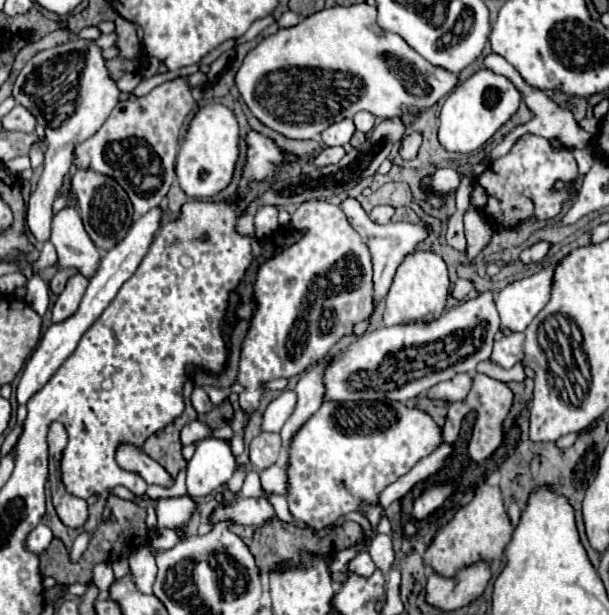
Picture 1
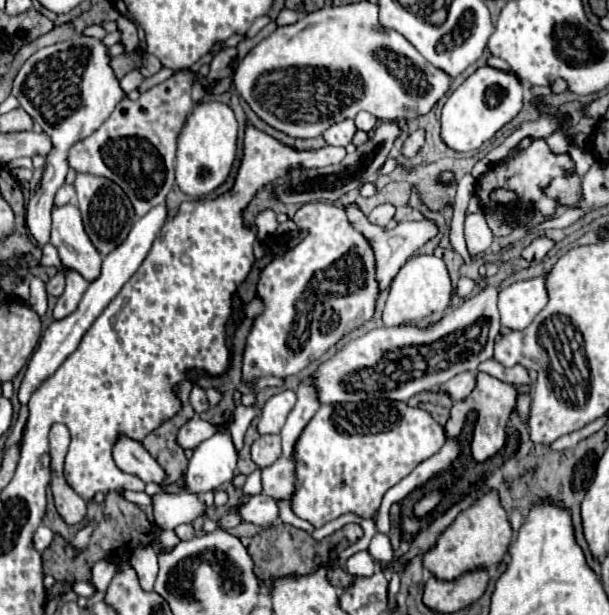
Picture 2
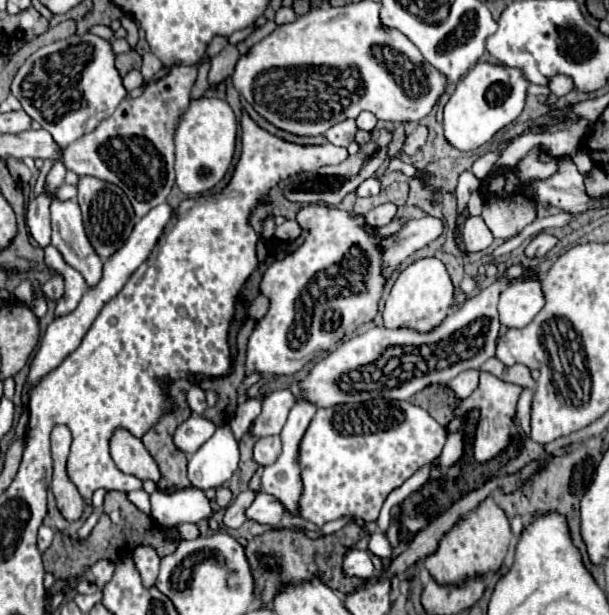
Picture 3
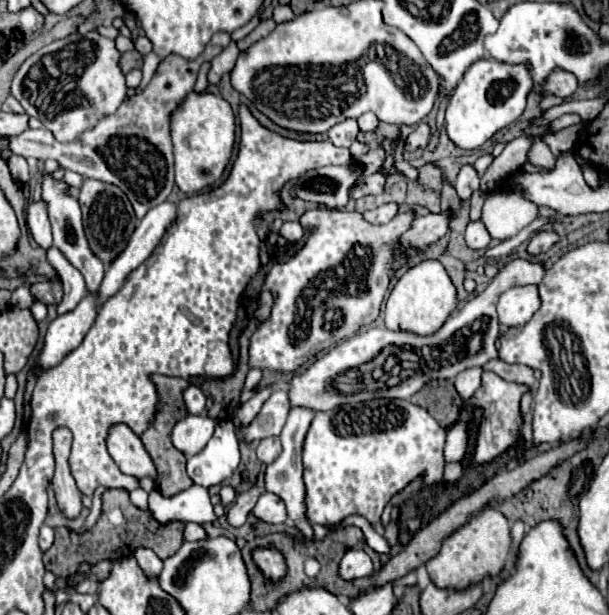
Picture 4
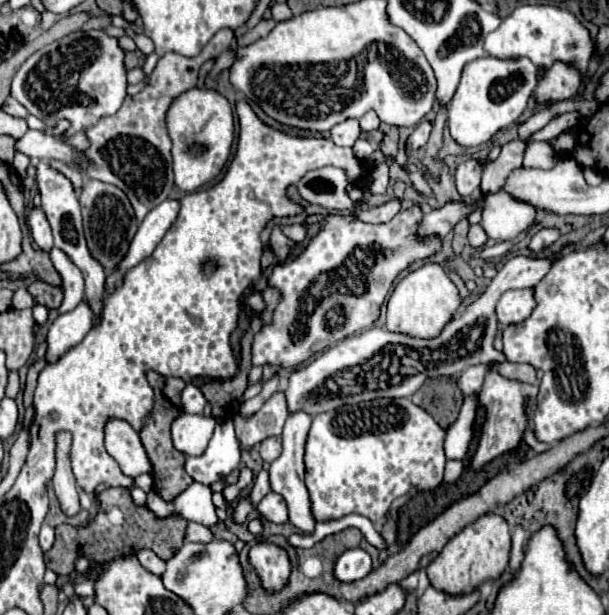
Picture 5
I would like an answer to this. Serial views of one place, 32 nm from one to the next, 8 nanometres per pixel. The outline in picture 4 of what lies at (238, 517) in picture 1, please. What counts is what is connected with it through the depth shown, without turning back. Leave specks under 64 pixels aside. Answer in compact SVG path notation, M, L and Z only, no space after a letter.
M264 492L258 498L258 502L250 510L250 514L256 520L268 522L268 524L282 524L282 522L286 522L286 506L282 506L282 500L276 494L270 494L270 492Z

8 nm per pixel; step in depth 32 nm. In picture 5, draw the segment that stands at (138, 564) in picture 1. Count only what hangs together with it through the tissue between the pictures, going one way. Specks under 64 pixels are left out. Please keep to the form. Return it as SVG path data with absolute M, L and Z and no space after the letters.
M138 550L136 552L136 558L140 560L140 564L148 570L148 572L152 572L152 574L162 574L164 572L164 568L166 568L166 562L162 560L162 558L158 558L152 550Z

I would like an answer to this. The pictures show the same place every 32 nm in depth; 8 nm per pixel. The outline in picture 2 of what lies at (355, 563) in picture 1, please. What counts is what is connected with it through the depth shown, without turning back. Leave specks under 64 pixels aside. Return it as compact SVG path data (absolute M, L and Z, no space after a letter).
M358 552L346 562L346 570L352 576L372 576L374 574L374 560L368 552Z

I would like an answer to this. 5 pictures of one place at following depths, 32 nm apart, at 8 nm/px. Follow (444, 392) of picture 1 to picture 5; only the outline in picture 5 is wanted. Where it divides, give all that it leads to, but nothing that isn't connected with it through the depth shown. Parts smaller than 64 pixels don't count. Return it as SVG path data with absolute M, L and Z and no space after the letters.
M478 364L478 366L472 366L468 370L464 370L460 376L458 376L458 388L462 390L464 396L472 396L474 392L480 390L482 382L484 382L484 374L488 372L488 364Z

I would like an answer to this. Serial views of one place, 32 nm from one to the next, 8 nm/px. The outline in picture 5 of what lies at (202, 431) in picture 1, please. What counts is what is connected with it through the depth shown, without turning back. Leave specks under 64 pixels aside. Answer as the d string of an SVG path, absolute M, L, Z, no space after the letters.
M182 414L182 416L178 416L172 424L174 448L186 456L202 454L208 446L208 440L212 438L214 426L216 426L216 420L208 418L204 414L198 414L198 416Z

